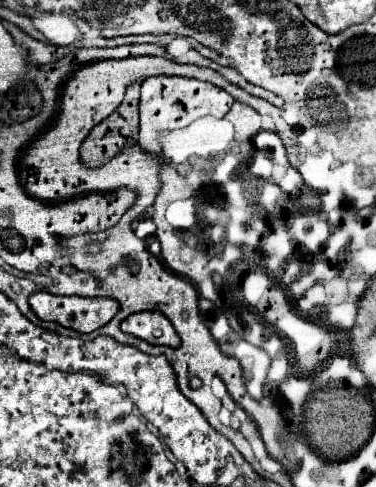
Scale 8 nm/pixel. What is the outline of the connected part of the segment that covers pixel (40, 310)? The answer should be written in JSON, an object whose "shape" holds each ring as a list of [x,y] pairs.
{"shape":[[[47,291],[33,293],[29,307],[41,321],[53,321],[79,333],[93,333],[119,311],[119,303],[109,297],[61,297]]]}

